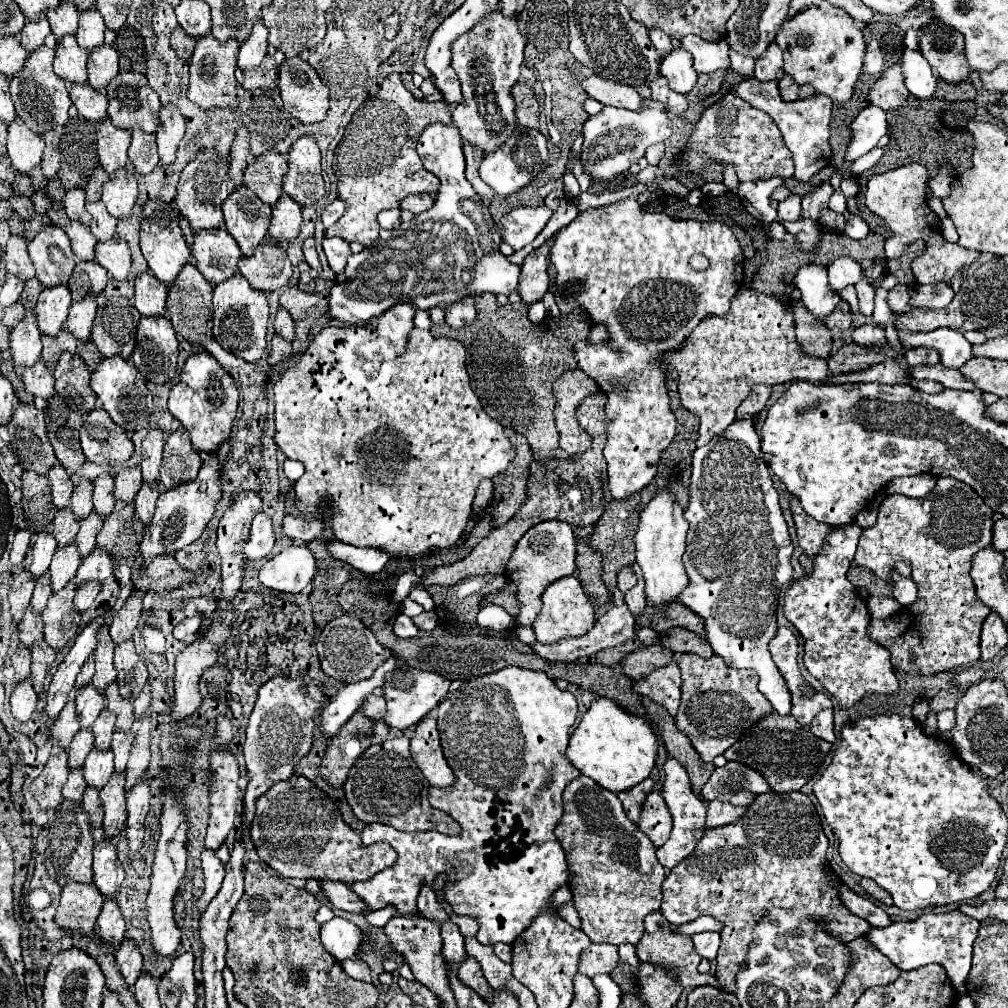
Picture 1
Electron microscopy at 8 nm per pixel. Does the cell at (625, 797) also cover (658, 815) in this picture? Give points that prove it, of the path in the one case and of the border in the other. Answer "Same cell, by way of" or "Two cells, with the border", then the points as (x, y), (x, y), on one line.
Two cells, with the border (636, 823), (640, 819), (640, 812), (642, 811), (646, 796), (652, 792), (653, 787), (657, 786)

